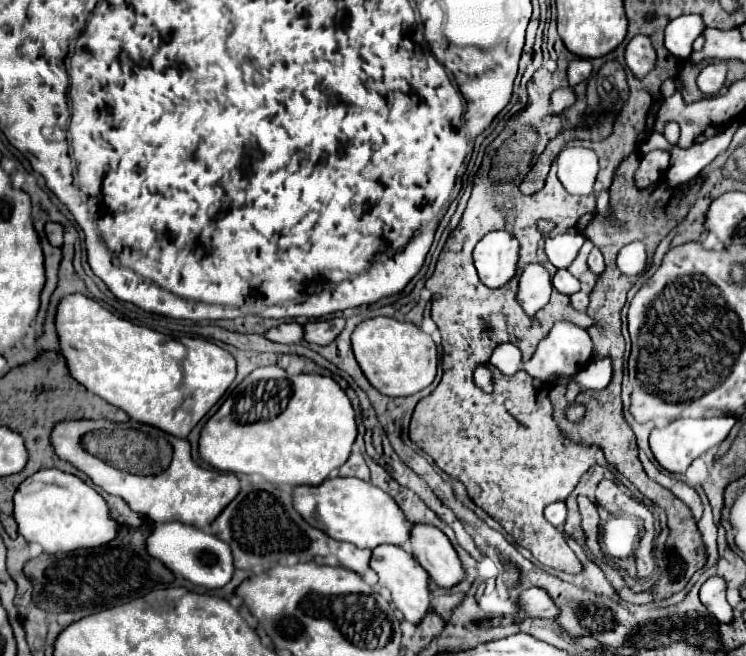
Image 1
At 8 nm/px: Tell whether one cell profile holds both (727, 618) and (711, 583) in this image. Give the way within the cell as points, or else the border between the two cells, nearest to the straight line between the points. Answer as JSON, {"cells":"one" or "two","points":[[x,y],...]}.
{"cells":"one","points":[[713,601]]}

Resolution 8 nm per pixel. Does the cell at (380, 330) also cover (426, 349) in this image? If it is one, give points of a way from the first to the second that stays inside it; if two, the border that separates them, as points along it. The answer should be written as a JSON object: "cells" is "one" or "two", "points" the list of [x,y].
{"cells":"one","points":[[402,340]]}

